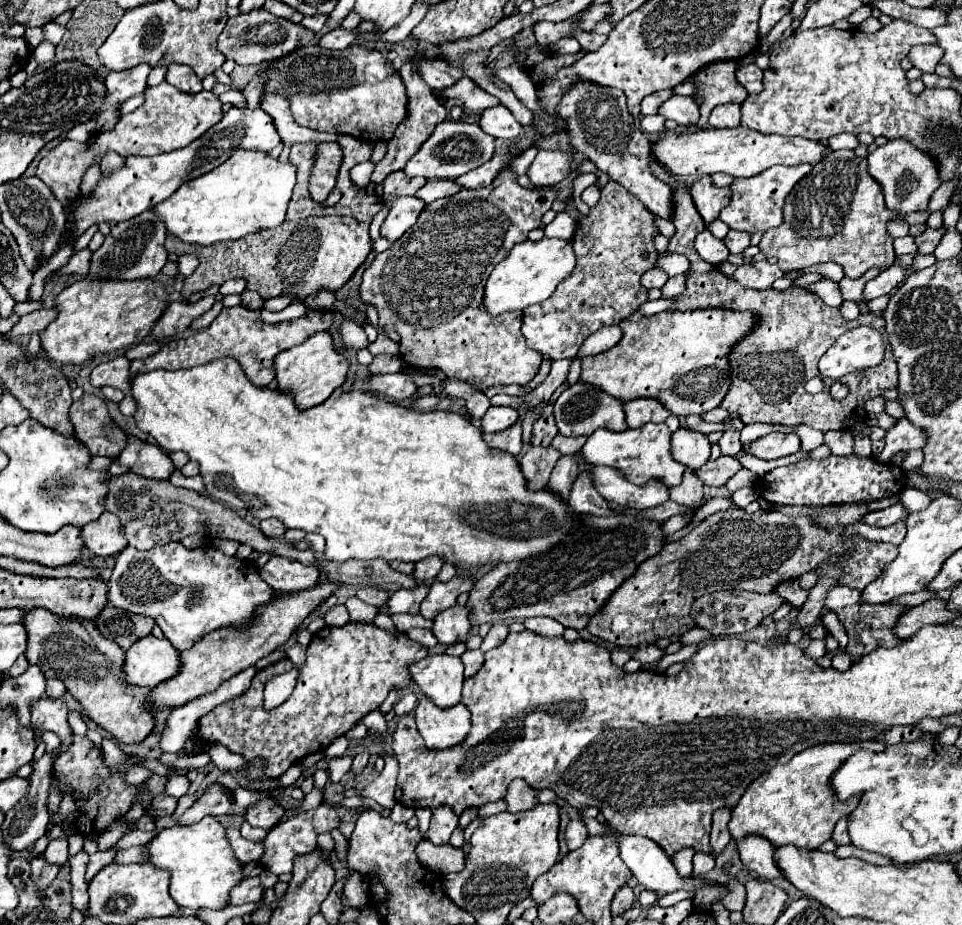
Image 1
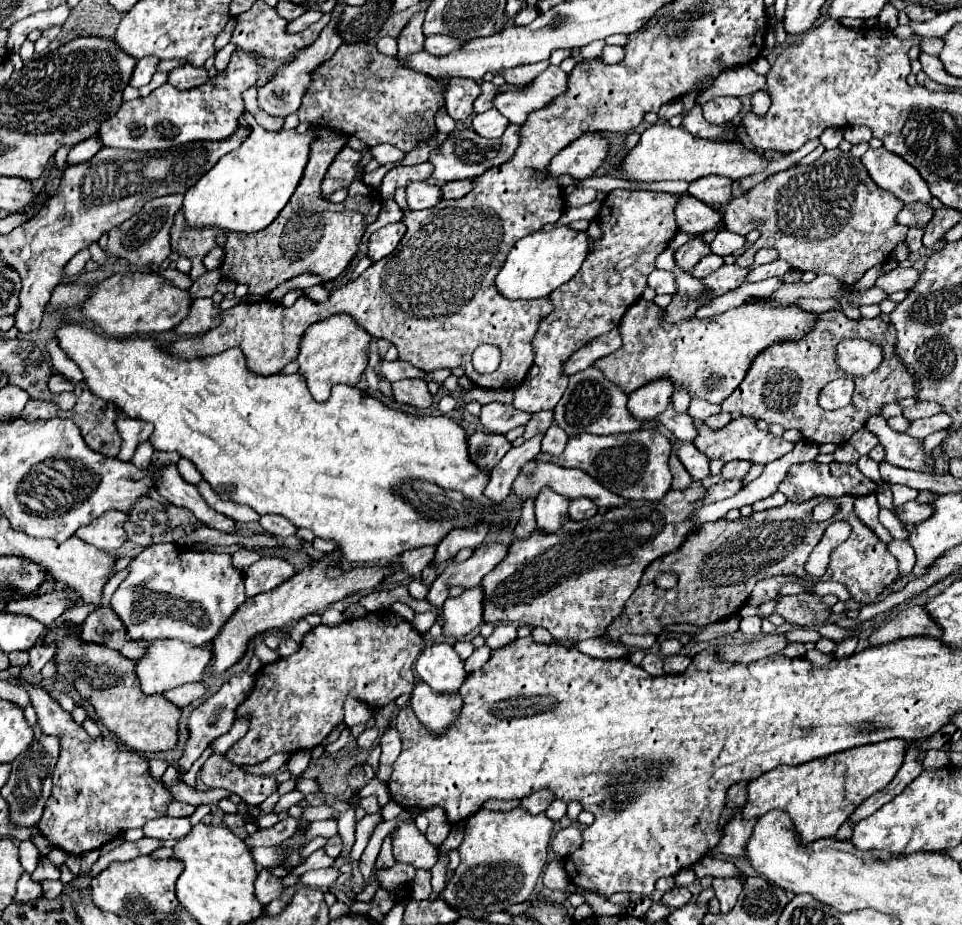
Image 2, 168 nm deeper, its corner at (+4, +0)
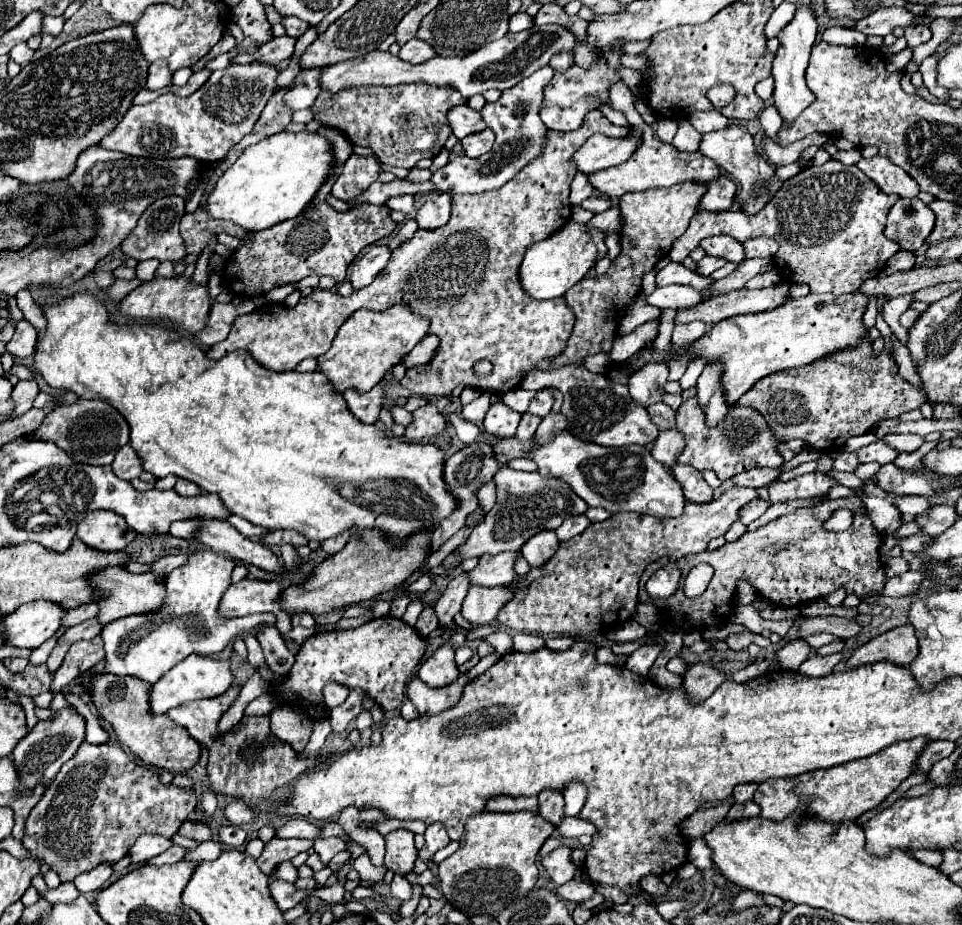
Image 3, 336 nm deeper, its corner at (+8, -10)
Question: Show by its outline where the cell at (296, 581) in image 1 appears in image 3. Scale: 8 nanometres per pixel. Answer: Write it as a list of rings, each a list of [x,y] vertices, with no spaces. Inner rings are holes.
[[[242,579],[240,583],[232,583],[228,591],[224,593],[220,601],[220,617],[232,619],[232,617],[244,617],[252,613],[274,613],[276,615],[275,626],[281,634],[286,634],[293,629],[291,617],[284,613],[280,605],[280,593],[282,587],[272,581],[254,581],[254,579]]]

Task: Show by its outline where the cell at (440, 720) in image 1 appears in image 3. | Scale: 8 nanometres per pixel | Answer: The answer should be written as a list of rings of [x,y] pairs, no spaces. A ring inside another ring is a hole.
[[[460,675],[454,683],[434,689],[434,687],[424,685],[424,681],[420,681],[420,677],[412,677],[412,681],[408,683],[406,689],[408,689],[408,699],[416,705],[420,715],[436,715],[444,709],[454,707],[460,701],[466,683],[468,683],[468,677]]]

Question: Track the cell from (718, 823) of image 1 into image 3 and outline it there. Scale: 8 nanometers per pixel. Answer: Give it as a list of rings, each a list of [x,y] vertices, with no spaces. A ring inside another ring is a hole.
[[[742,783],[742,785],[736,785],[736,787],[734,787],[732,797],[734,797],[736,803],[744,803],[744,801],[752,799],[752,795],[756,793],[756,789],[758,789],[756,783]]]

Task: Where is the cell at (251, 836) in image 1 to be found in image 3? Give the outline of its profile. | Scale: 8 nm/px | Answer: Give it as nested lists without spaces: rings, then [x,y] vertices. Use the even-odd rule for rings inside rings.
[[[274,837],[264,847],[264,851],[256,863],[270,877],[280,863],[290,861],[292,857],[296,857],[302,851],[310,851],[312,845],[314,845],[314,841],[308,841],[308,839],[278,839],[278,837]]]

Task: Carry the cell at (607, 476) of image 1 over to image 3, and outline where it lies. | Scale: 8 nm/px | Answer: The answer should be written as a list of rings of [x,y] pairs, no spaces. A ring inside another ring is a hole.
[[[502,465],[494,475],[494,483],[498,497],[496,505],[486,513],[484,521],[472,529],[468,541],[444,559],[444,567],[458,567],[462,559],[482,557],[484,553],[494,555],[500,551],[518,551],[532,535],[546,529],[554,531],[566,517],[582,515],[588,509],[586,501],[576,497],[576,493],[572,493],[572,489],[564,481],[542,477],[538,471],[514,471],[512,467]]]

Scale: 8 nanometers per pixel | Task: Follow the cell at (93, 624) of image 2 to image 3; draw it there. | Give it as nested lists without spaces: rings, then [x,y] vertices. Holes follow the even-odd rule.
[[[94,637],[92,641],[78,641],[70,647],[70,651],[66,653],[60,669],[54,673],[52,679],[52,693],[60,693],[60,689],[68,683],[72,683],[80,673],[90,671],[90,667],[94,667],[98,661],[104,659],[104,645],[100,641],[100,637]]]

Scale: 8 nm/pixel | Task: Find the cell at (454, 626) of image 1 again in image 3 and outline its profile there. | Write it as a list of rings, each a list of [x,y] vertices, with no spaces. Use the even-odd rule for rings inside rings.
[[[472,585],[464,599],[462,615],[472,625],[490,625],[492,621],[496,621],[498,611],[512,597],[514,597],[514,591],[508,585],[500,585],[500,587]]]

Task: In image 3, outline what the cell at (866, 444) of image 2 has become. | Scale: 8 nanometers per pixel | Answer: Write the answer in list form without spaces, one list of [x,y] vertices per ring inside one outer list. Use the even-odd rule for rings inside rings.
[[[874,441],[874,443],[870,443],[868,447],[862,447],[862,449],[856,451],[860,463],[876,461],[876,463],[880,463],[880,465],[892,463],[892,461],[898,457],[898,453],[900,453],[900,451],[892,449],[886,441]]]

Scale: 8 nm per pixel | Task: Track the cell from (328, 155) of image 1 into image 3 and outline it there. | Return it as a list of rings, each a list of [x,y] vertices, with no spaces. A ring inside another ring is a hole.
[[[350,155],[348,161],[344,163],[342,175],[332,187],[332,195],[342,201],[352,201],[352,197],[358,197],[364,189],[368,189],[380,173],[380,161],[376,155],[370,157],[360,157],[360,155]]]

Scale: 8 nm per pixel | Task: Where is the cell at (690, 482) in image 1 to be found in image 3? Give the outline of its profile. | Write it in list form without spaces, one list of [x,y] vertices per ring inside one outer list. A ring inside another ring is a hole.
[[[660,429],[660,435],[652,449],[652,457],[672,469],[676,465],[676,457],[684,451],[684,445],[686,439],[678,429]]]

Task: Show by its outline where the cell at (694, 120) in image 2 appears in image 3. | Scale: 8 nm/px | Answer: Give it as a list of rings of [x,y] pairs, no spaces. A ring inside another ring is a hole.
[[[732,123],[726,129],[704,133],[702,141],[700,141],[700,153],[710,157],[720,169],[728,171],[732,177],[736,177],[736,181],[740,183],[736,203],[738,203],[740,211],[744,211],[748,215],[760,213],[760,209],[764,209],[764,205],[770,203],[772,197],[776,195],[776,191],[782,187],[782,181],[776,177],[776,167],[770,165],[764,157],[756,155],[754,139],[742,125]]]

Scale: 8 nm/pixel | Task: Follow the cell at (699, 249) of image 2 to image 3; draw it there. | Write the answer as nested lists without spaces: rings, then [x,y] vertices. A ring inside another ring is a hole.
[[[668,263],[662,271],[656,273],[656,285],[664,287],[664,285],[692,285],[694,289],[708,289],[712,285],[712,277],[700,277],[694,271],[686,269],[680,263]]]

